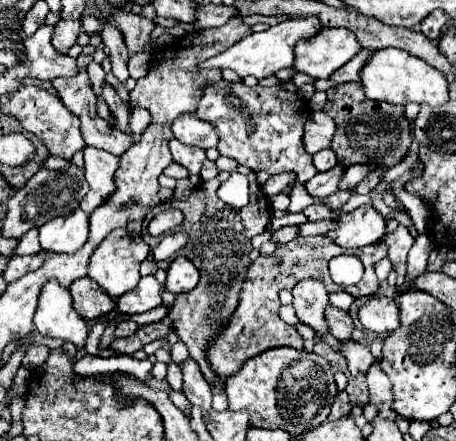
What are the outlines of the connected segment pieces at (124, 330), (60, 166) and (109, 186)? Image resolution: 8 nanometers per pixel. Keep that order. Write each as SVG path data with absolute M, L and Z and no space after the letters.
M126 320L126 322L120 322L120 324L116 326L114 336L116 336L116 338L128 338L128 336L132 336L132 334L134 334L138 328L140 328L140 326L138 326L136 322Z
M50 156L42 164L42 168L51 170L64 170L70 166L72 162L70 160L64 160L63 158Z
M86 146L84 148L84 164L86 164L86 180L90 184L90 192L80 202L80 208L86 214L90 214L114 190L112 178L118 168L118 156L106 152L106 150L96 150L92 146Z

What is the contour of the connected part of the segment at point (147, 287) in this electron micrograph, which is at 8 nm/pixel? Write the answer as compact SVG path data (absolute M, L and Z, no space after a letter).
M144 276L138 286L116 300L116 308L122 314L140 314L162 304L162 286L154 276Z

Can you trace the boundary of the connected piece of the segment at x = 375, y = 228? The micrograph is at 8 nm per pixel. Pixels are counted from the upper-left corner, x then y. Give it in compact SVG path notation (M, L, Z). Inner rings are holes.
M370 204L338 216L336 222L338 228L328 232L328 236L342 248L362 248L378 242L386 234L384 216L380 216L380 212Z

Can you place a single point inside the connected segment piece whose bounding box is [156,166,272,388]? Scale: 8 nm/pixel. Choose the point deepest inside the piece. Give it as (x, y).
(219, 236)

